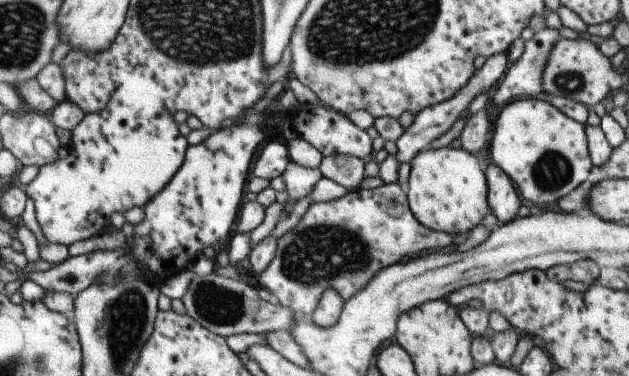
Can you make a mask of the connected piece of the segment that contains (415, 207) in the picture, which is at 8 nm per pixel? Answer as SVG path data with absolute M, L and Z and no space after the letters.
M433 148L432 149L423 149L419 151L411 160L409 161L409 177L407 179L407 194L406 194L406 205L409 207L411 214L415 217L415 220L419 224L425 224L429 230L434 230L435 232L444 232L445 234L451 234L451 236L456 237L466 237L467 233L470 232L475 226L481 223L483 216L488 208L486 200L486 180L483 176L483 170L479 168L479 162L475 155L467 154L465 150L460 148Z

